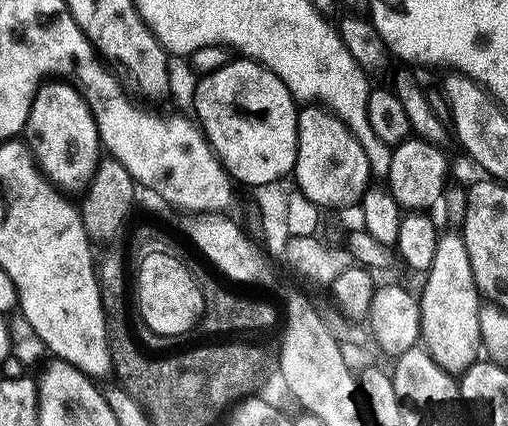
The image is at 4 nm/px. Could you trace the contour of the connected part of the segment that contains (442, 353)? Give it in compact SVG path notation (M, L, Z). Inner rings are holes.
M443 231L439 235L436 258L432 258L432 266L425 273L424 279L426 285L420 291L421 343L445 372L461 373L479 359L482 339L478 317L480 293L472 274L472 262L468 262L466 244L457 231Z

